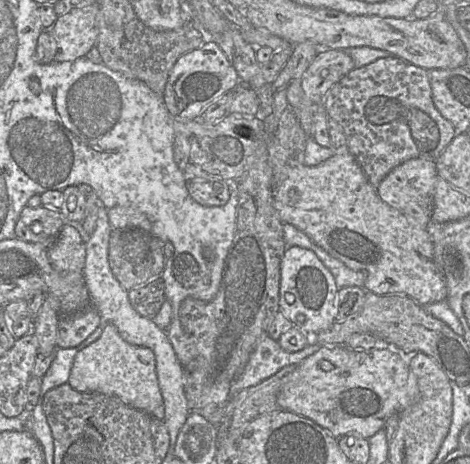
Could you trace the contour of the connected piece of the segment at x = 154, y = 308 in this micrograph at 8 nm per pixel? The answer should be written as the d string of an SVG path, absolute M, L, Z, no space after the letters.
M161 277L134 287L128 291L132 307L142 316L153 319L166 300L164 282Z

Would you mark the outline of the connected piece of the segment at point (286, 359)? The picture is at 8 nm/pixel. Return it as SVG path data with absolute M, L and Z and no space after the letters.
M264 334L256 343L241 373L230 384L231 398L240 390L257 385L287 365L298 365L321 346L317 343L307 344L297 352L287 352L277 340L272 339L268 334Z

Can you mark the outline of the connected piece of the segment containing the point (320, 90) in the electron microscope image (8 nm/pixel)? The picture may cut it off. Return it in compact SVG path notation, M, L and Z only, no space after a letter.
M329 49L315 56L300 79L301 88L312 103L322 105L332 86L354 68L346 51Z

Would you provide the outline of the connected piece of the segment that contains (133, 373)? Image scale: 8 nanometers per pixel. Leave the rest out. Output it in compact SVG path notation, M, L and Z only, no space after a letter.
M111 323L103 324L100 337L77 352L68 383L78 392L116 397L133 408L164 419L164 402L158 384L153 351L147 347L127 343Z

